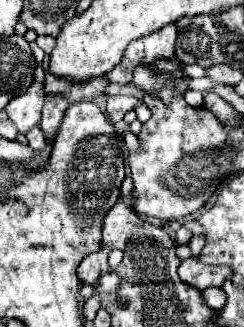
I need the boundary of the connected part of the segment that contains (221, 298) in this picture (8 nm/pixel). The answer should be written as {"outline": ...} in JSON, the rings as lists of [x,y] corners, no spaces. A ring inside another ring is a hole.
{"outline":[[[207,288],[207,290],[203,290],[203,300],[213,308],[213,310],[221,310],[223,308],[223,304],[225,304],[225,292],[221,290],[221,288]]]}

